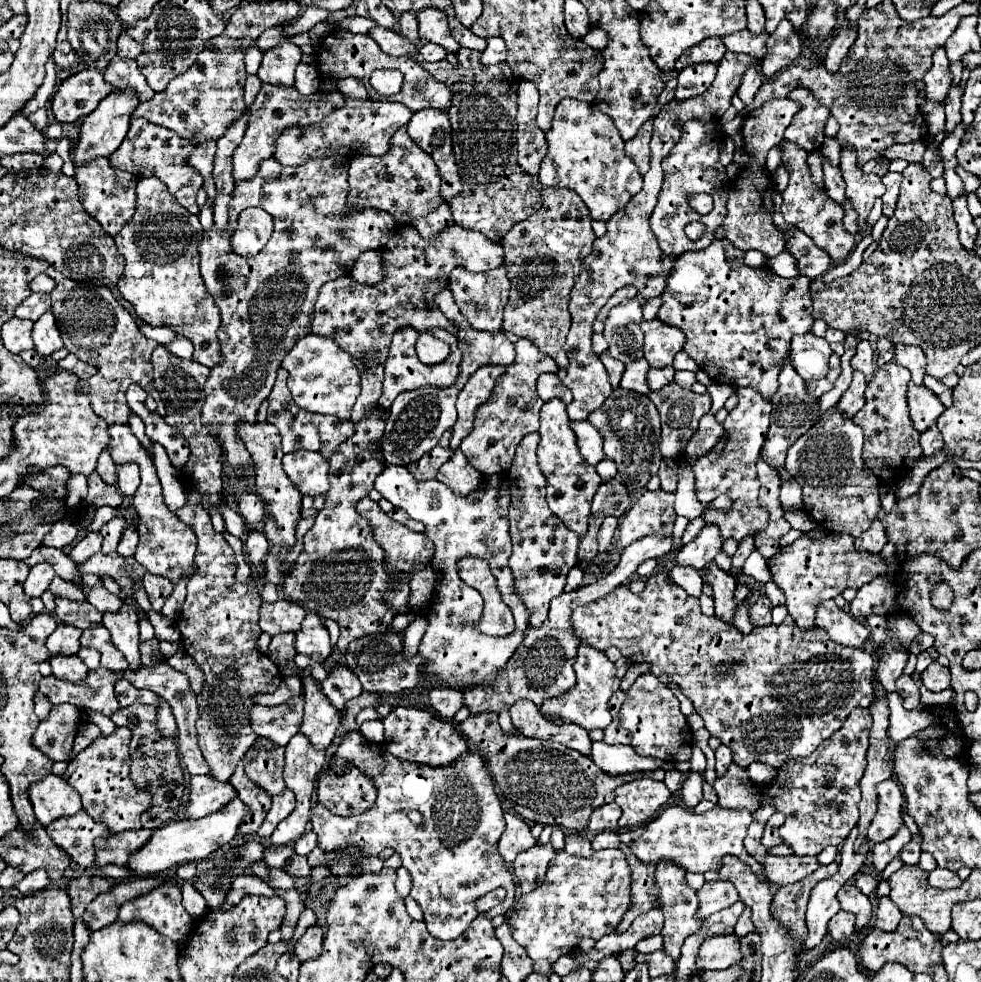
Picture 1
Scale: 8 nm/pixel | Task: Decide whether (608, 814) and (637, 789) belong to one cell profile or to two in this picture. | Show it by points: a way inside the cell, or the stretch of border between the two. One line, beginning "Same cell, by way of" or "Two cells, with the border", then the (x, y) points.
Two cells, with the border (614, 802), (617, 803), (617, 805), (621, 808), (622, 811), (621, 818), (618, 822), (619, 829)

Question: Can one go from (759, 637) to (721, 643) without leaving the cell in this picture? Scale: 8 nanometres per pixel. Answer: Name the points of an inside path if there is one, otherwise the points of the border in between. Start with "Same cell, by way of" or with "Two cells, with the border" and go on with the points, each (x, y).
Same cell, by way of (732, 646)

